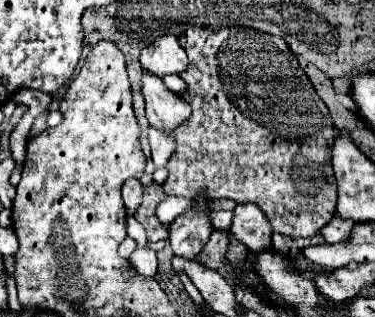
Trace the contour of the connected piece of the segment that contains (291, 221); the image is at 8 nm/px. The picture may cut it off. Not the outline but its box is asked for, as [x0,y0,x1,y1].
[164,25,338,237]

